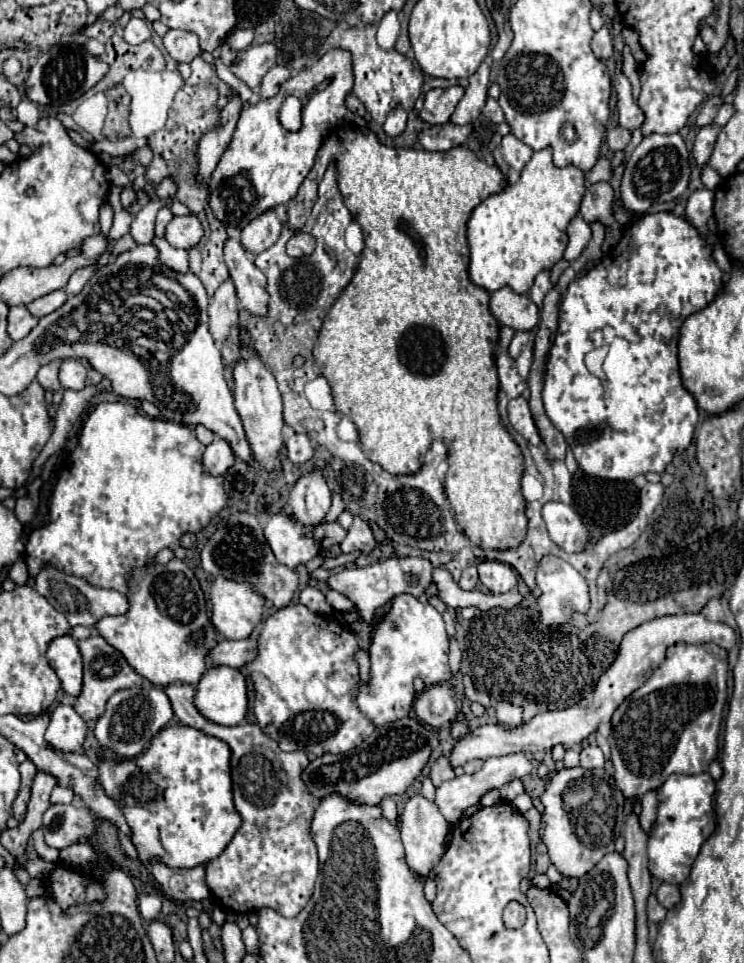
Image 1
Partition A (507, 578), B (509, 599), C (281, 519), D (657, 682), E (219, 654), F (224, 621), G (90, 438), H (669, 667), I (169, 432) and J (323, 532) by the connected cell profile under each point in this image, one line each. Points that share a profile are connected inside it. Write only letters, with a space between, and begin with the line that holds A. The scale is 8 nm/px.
A
B
C
D H
E
F
G I
J

